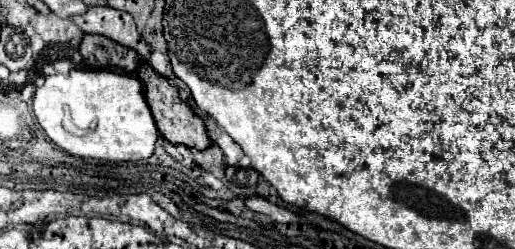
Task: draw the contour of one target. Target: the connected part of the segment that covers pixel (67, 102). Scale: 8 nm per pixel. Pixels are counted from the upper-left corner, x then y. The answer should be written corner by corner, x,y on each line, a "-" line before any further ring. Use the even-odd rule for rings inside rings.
74,68
68,72
68,76
64,74
52,74
52,76
46,76
44,84
40,88
36,88
34,92
34,114
36,114
36,120
38,124
42,126
42,130
48,134
48,138
62,150
74,154
74,156
80,156
80,158
94,158
94,160
110,160
110,162
128,162
128,160
146,160
154,154
154,144
156,140
160,138
160,132
156,128
156,122
148,110
148,104
146,104
146,98
144,98
144,92
142,92
142,84
128,76
128,74
118,74
118,72
112,72
112,70
80,70
80,68

